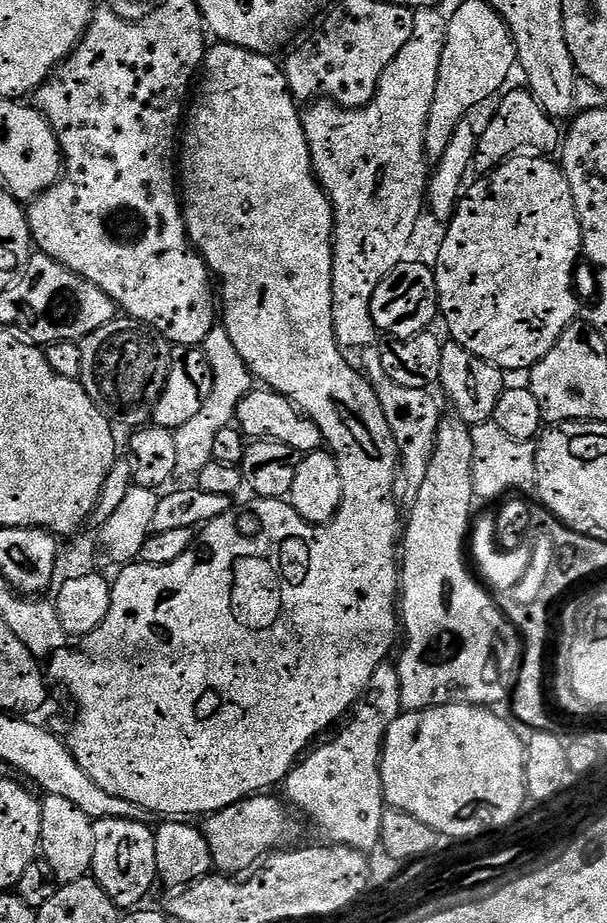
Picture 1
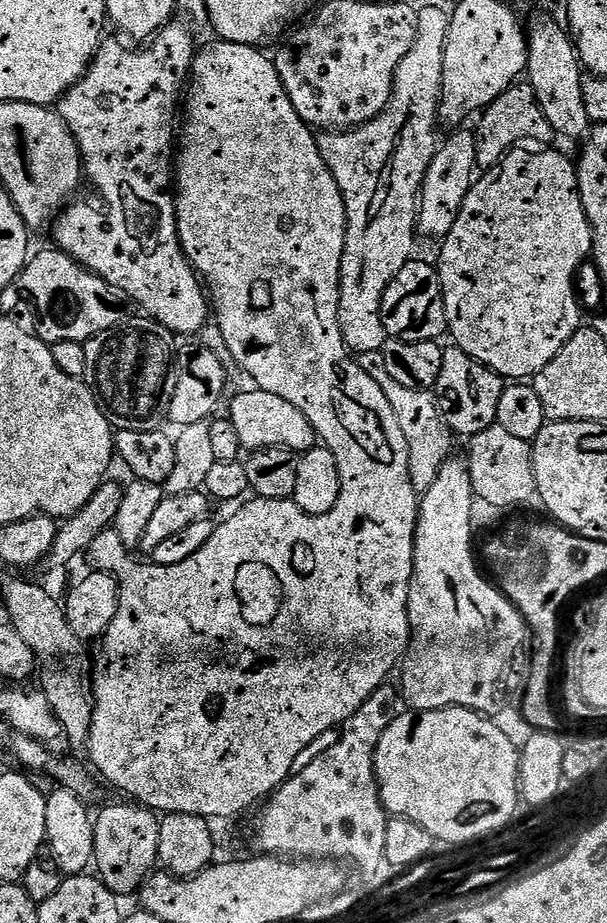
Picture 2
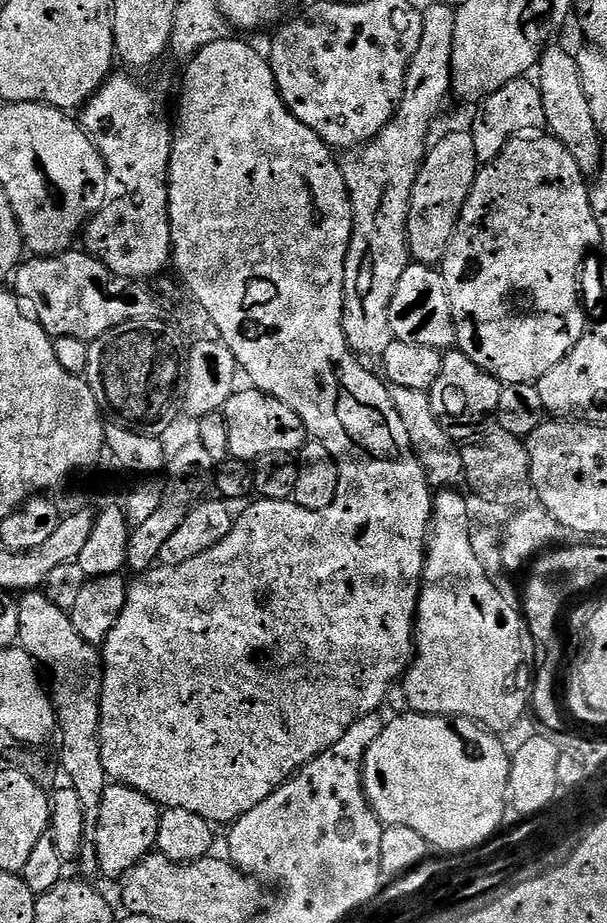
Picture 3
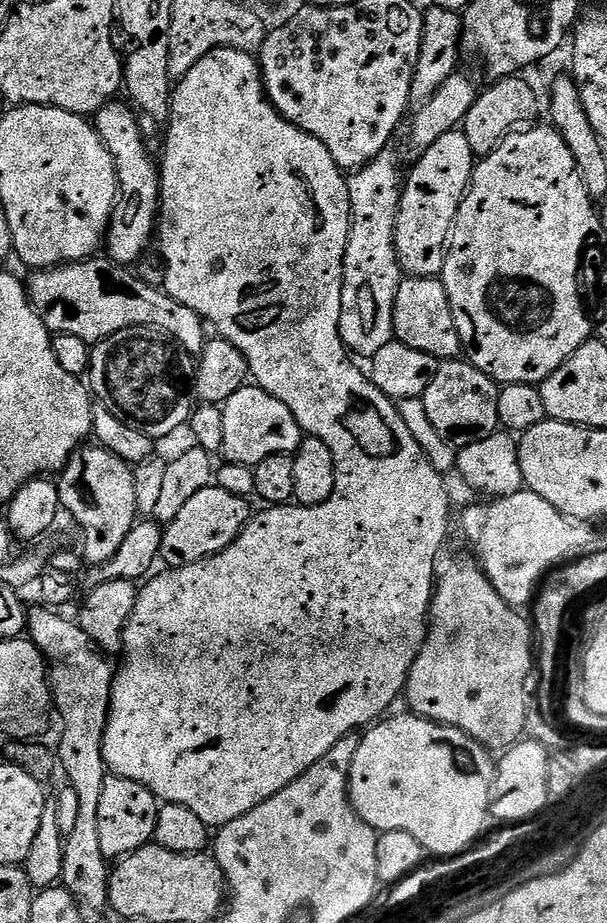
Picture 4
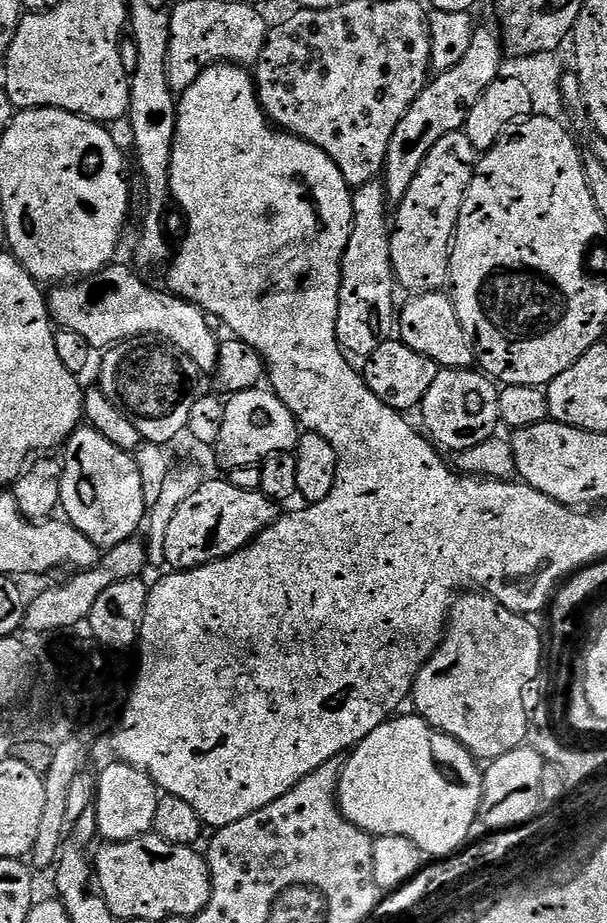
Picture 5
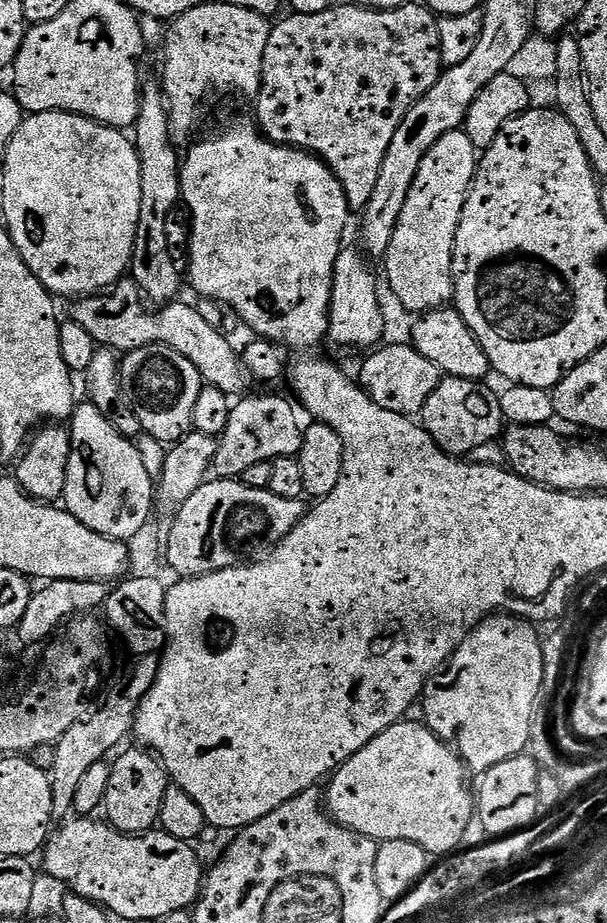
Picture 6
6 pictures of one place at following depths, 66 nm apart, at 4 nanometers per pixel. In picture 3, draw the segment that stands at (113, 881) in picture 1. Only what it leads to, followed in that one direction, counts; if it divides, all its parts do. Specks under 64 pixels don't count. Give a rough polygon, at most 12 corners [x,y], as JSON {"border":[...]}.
{"border":[[109,783],[96,866],[123,878],[156,847],[161,807]]}

